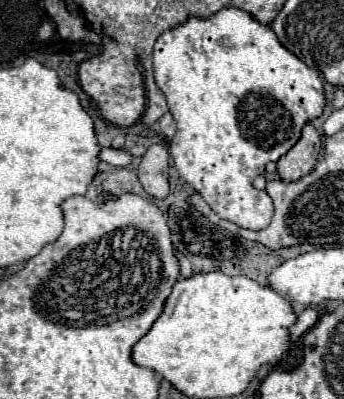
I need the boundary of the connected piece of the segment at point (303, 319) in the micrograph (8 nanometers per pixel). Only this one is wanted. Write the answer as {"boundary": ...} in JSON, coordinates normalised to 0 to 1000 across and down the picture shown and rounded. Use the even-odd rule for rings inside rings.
{"boundary":[[[895,769],[884,774],[872,789],[866,789],[866,805],[843,820],[843,835],[849,835],[849,855],[860,855],[878,835],[890,835],[901,820],[913,820],[924,805],[924,779]]]}

